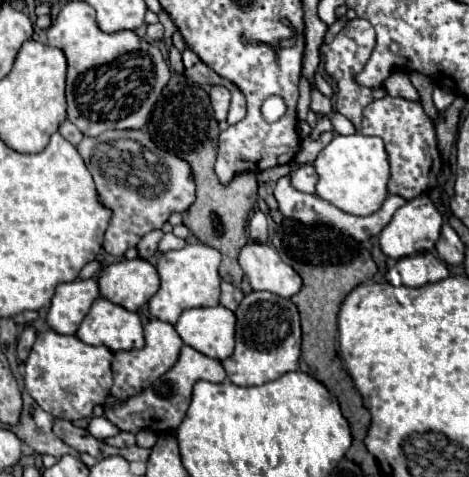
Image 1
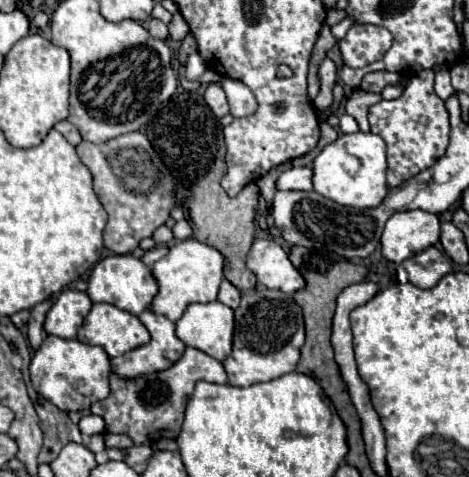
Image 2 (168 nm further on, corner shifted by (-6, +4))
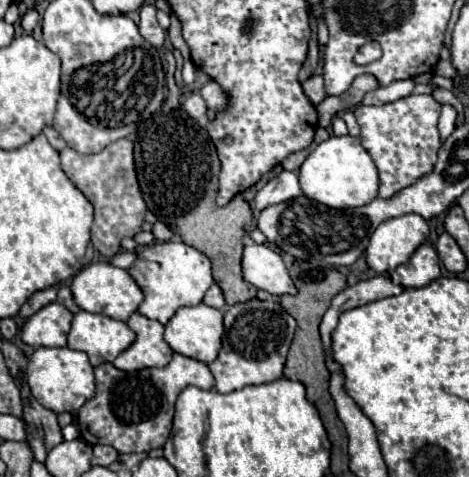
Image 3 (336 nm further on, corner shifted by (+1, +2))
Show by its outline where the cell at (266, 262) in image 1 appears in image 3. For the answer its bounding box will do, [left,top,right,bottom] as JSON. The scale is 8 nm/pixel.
[242,243,296,295]

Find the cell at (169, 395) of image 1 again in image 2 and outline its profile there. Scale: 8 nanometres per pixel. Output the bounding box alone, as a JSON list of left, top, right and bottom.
[91,347,227,445]

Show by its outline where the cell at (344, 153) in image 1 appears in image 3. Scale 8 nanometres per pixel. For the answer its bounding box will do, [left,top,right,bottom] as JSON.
[300,135,378,209]

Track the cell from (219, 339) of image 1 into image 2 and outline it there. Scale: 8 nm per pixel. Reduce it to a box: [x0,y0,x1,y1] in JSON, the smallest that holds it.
[177,301,233,361]

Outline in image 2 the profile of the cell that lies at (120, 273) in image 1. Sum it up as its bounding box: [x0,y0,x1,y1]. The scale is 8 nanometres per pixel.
[87,255,159,315]

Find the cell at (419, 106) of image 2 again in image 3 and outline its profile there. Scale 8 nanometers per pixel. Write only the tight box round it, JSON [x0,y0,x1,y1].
[354,95,442,197]

